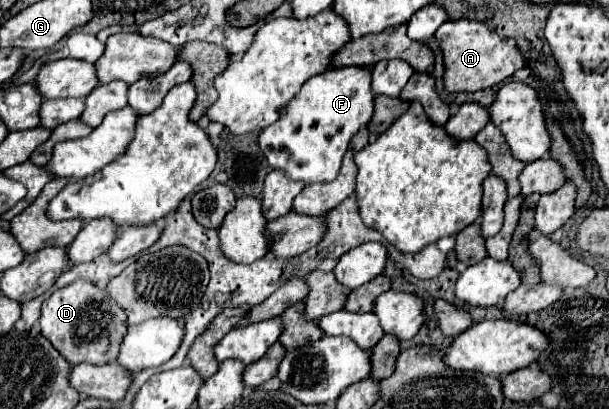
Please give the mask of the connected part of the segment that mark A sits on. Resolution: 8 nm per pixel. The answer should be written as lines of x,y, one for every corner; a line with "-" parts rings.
458,19
446,21
436,31
436,41
444,55
444,89
448,93
472,93
486,87
494,87
496,83
512,77
512,73
524,67
524,57
516,47
516,41
508,37
500,37
492,33
478,21

